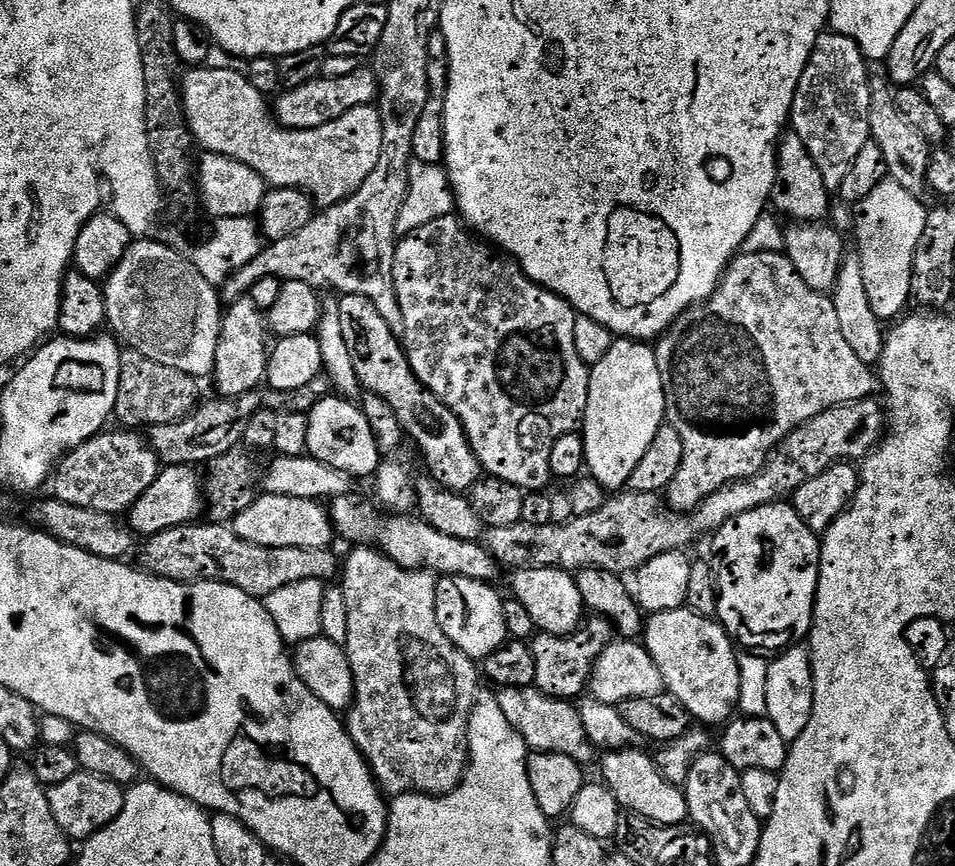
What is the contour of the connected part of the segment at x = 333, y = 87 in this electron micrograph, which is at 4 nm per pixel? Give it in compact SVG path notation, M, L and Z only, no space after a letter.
M364 66L340 78L317 76L304 84L293 85L283 92L285 93L277 95L279 98L272 106L272 114L277 124L286 129L317 129L318 126L337 120L352 109L373 105L377 101L379 88L372 70Z

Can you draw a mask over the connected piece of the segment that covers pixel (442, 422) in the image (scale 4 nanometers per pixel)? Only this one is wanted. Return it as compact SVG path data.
M340 296L338 311L342 322L342 338L346 338L346 350L350 354L350 362L354 362L354 374L360 379L360 387L365 393L381 396L392 407L397 421L406 433L407 439L416 443L428 470L427 475L437 486L456 493L467 493L482 476L482 469L469 446L468 437L460 422L460 417L449 410L445 404L427 387L417 380L408 365L408 353L403 343L398 341L394 330L389 327L384 316L369 300L361 296Z

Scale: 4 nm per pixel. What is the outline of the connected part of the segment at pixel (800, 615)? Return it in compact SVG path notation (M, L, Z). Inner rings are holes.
M777 502L767 504L761 508L750 510L746 514L742 514L737 520L731 520L721 526L720 531L711 537L712 544L720 551L720 568L718 564L718 595L716 598L716 616L720 624L723 625L725 631L728 632L732 640L735 641L741 649L755 650L760 654L779 654L795 645L797 642L809 635L812 630L812 611L816 605L816 587L818 586L818 578L820 577L820 545L817 533L811 532L806 526L806 522L802 522L802 518L798 518L798 514L792 508L791 503Z

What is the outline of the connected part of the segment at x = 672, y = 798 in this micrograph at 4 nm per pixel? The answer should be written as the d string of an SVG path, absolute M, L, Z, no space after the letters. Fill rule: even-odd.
M631 748L612 750L603 756L603 783L623 809L659 827L677 827L687 819L688 807L683 791L661 776L650 754L646 755L638 751L638 748Z

